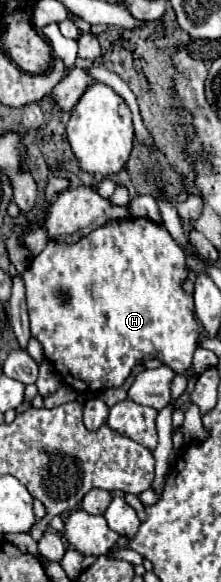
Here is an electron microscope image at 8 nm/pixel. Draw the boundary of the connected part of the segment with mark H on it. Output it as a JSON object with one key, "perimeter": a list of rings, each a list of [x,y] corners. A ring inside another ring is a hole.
{"perimeter":[[[126,218],[94,230],[72,246],[48,242],[22,278],[26,284],[32,338],[42,344],[44,356],[54,364],[62,382],[76,392],[86,394],[122,386],[130,370],[142,364],[144,358],[158,358],[178,374],[190,368],[200,324],[194,314],[194,300],[182,288],[188,280],[186,250],[162,224],[148,218]],[[60,290],[70,296],[64,304],[60,302]]]}

